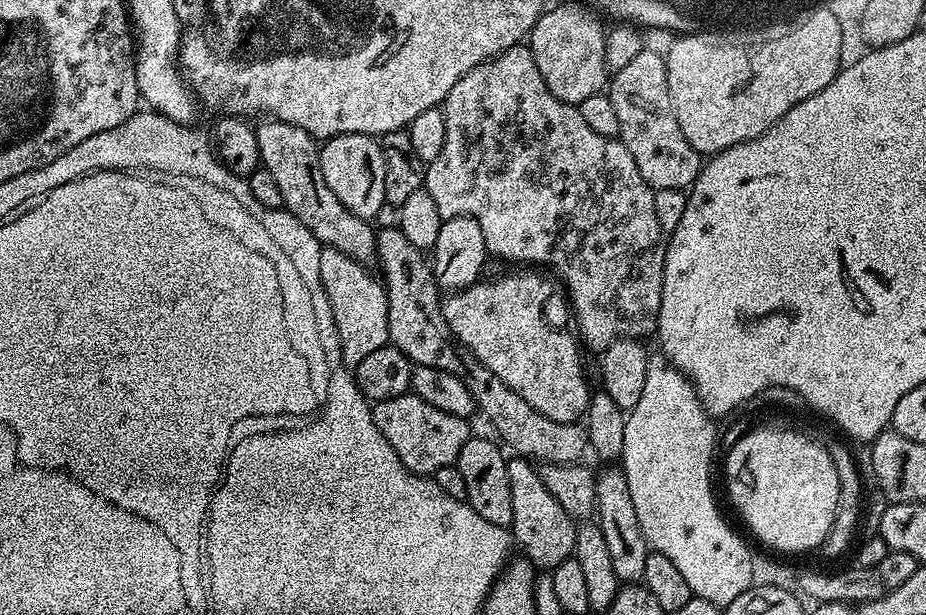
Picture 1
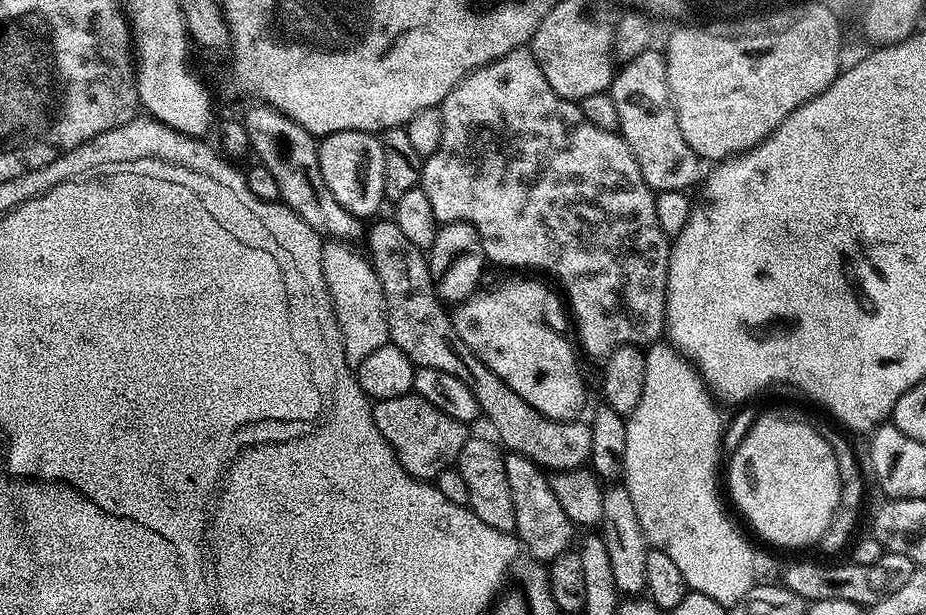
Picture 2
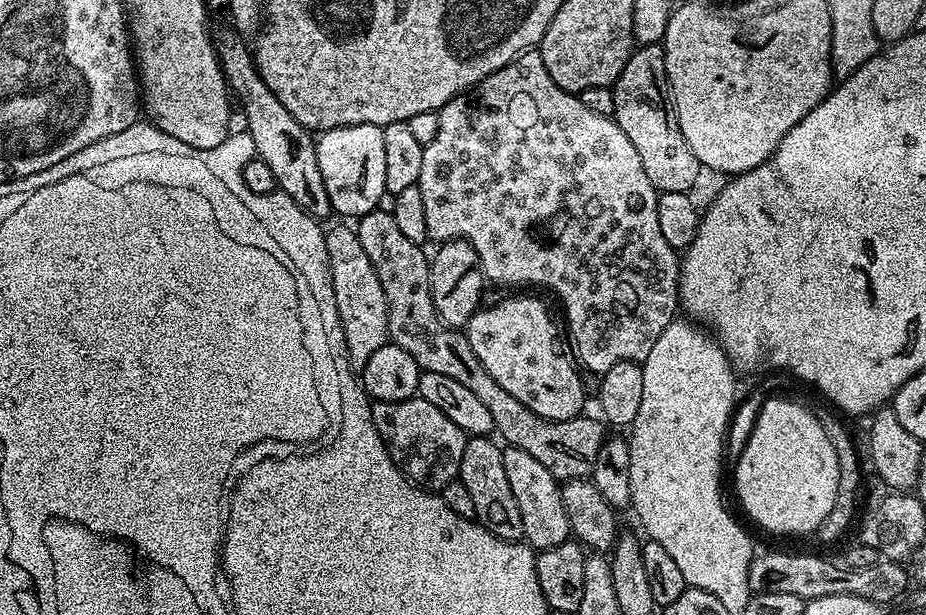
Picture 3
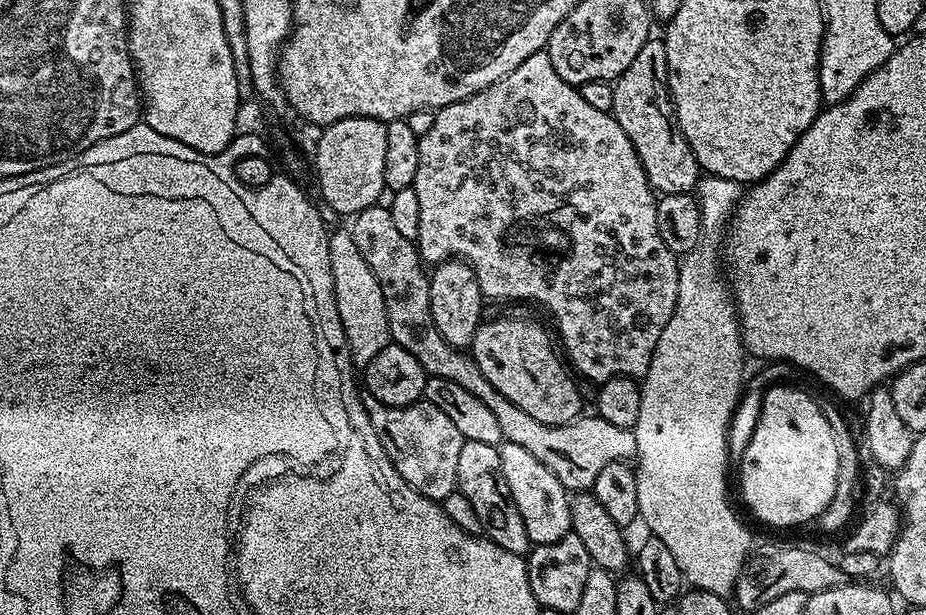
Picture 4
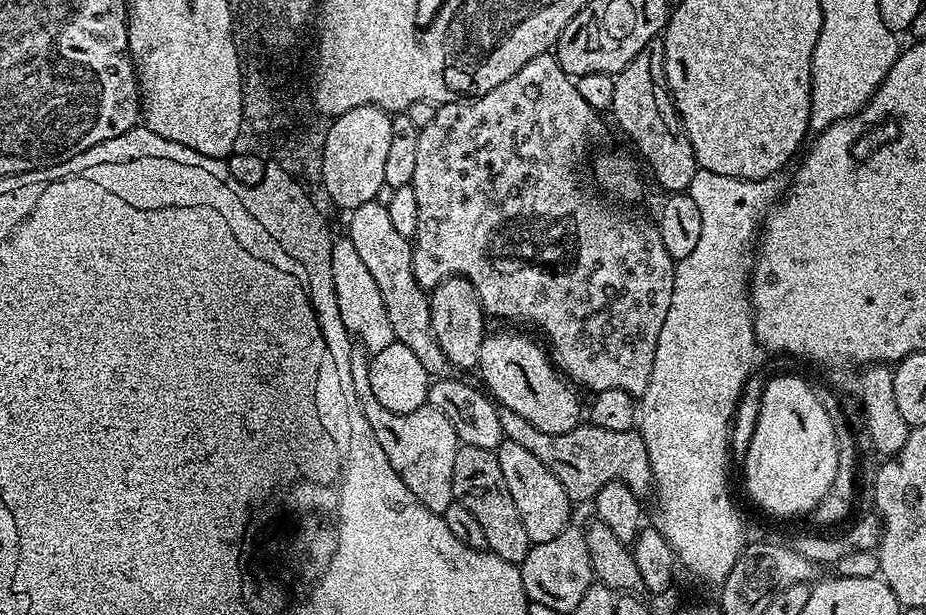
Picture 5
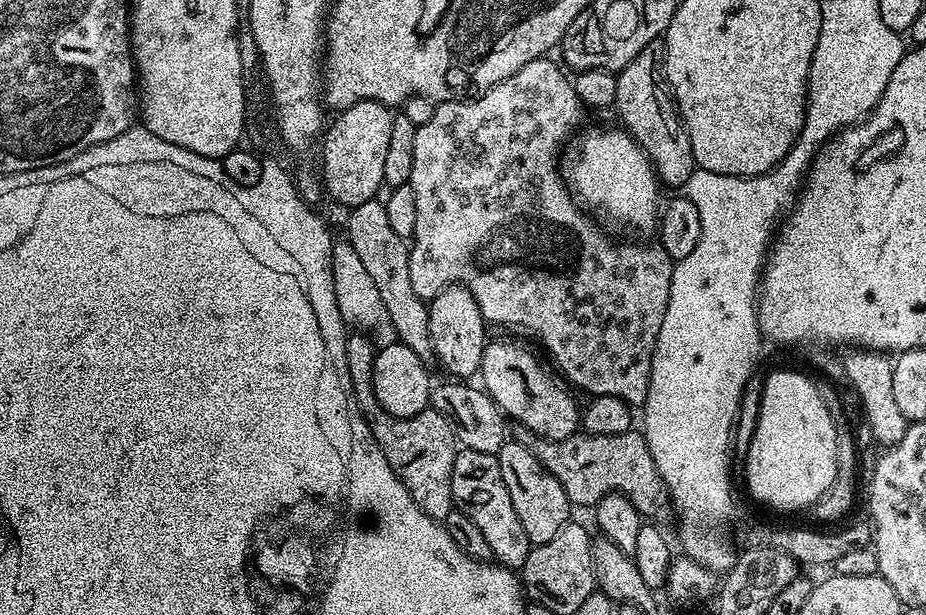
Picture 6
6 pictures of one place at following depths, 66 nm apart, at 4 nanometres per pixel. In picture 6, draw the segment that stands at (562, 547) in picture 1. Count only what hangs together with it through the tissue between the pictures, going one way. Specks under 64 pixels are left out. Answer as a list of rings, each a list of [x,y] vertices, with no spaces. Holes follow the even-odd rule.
[[[505,442],[498,453],[502,466],[502,482],[506,482],[506,490],[510,490],[510,502],[514,502],[514,514],[518,514],[518,522],[522,522],[522,530],[526,530],[529,545],[550,542],[562,526],[569,523],[570,505],[566,498],[566,490],[550,474],[550,470],[524,444]]]

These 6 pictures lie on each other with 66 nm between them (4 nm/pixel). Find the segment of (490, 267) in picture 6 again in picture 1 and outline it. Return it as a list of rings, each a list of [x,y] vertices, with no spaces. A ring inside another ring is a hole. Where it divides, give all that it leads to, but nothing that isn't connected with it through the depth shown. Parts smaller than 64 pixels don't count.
[[[517,46],[505,48],[499,56],[486,61],[469,72],[458,82],[454,82],[454,90],[445,98],[442,105],[446,118],[446,146],[442,146],[442,154],[434,158],[432,164],[424,169],[424,187],[438,205],[438,214],[449,220],[455,216],[469,216],[482,226],[482,238],[486,242],[489,253],[493,257],[501,256],[504,260],[525,260],[525,265],[553,264],[560,268],[566,295],[574,309],[574,320],[580,323],[579,335],[583,343],[592,348],[603,350],[609,348],[616,340],[651,337],[656,330],[658,310],[662,302],[662,278],[664,277],[664,249],[666,233],[658,226],[658,218],[654,215],[654,189],[638,174],[638,166],[634,166],[634,158],[630,158],[630,150],[621,144],[619,139],[609,138],[602,134],[594,134],[590,126],[586,126],[579,107],[562,102],[546,86],[542,74],[538,74],[538,66],[534,62],[531,47]]]

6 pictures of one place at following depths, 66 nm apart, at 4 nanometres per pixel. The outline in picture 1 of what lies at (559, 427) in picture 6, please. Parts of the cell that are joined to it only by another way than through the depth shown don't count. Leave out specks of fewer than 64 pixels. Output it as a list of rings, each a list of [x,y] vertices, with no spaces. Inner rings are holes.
[[[536,270],[524,271],[528,272],[516,272],[513,276],[500,276],[497,280],[487,280],[487,278],[484,278],[477,283],[471,284],[468,288],[461,288],[458,292],[445,295],[442,300],[444,317],[450,326],[450,330],[454,330],[454,334],[473,352],[478,358],[478,362],[482,362],[482,366],[486,366],[494,375],[502,378],[502,382],[506,382],[506,386],[510,386],[510,390],[514,390],[514,394],[526,398],[526,402],[530,402],[530,406],[534,406],[534,410],[538,410],[538,414],[546,414],[546,418],[550,418],[554,422],[575,424],[587,413],[590,387],[588,388],[587,382],[584,381],[584,368],[580,365],[581,345],[578,343],[577,333],[573,329],[573,333],[568,329],[568,320],[570,324],[570,301],[565,289],[557,281],[556,285],[554,281],[547,280],[544,276],[539,276],[536,273],[539,271]]]

